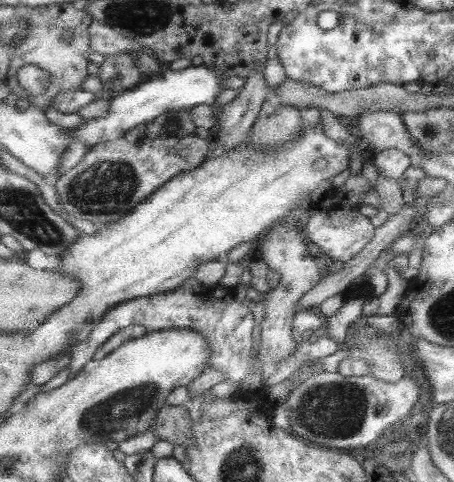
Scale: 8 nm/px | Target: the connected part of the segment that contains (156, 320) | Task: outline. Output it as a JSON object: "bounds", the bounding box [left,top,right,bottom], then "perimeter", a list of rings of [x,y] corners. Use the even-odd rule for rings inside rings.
{"bounds":[69,278,271,391],"perimeter":[[[188,278],[181,283],[181,287],[162,295],[152,295],[142,299],[130,299],[118,307],[112,307],[100,323],[87,332],[85,338],[71,348],[69,363],[70,378],[76,378],[86,368],[86,364],[94,360],[94,355],[110,337],[122,329],[132,325],[144,325],[147,333],[158,333],[176,329],[192,329],[202,339],[206,339],[211,347],[212,356],[208,369],[218,369],[224,375],[224,382],[234,381],[239,383],[237,389],[244,391],[240,385],[244,379],[263,377],[264,385],[271,380],[271,370],[265,369],[259,351],[254,352],[254,313],[250,307],[234,299],[235,291],[216,284],[206,287],[197,279]]]}

